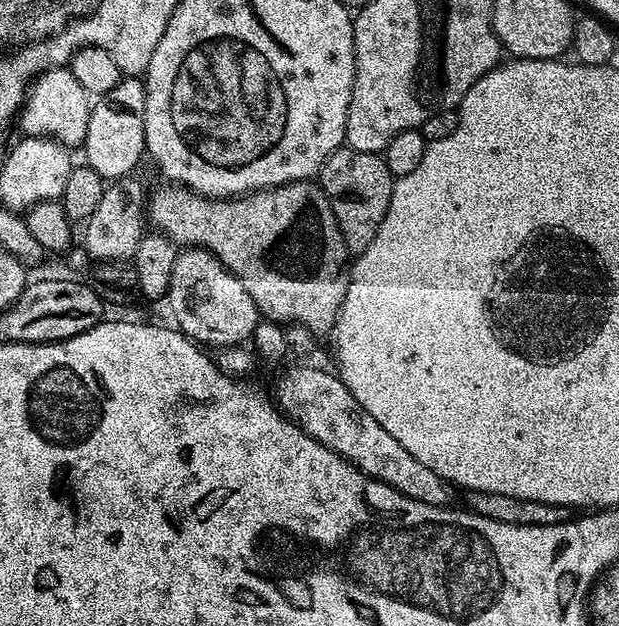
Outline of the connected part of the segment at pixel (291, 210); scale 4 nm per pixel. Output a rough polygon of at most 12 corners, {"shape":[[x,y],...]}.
{"shape":[[315,180],[175,183],[153,230],[207,251],[261,318],[331,334],[350,254]]}

